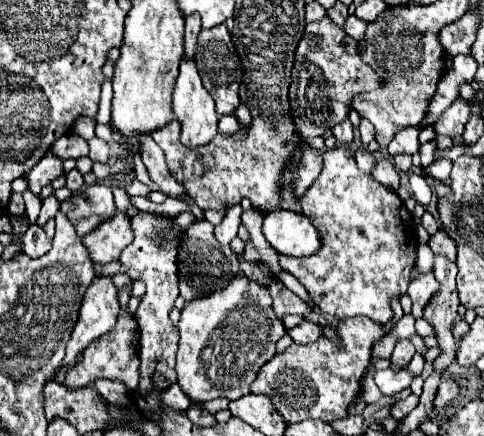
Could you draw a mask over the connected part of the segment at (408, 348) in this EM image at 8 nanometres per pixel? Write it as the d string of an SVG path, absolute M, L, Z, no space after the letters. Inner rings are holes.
M398 340L396 342L396 348L394 348L394 352L392 352L392 364L394 366L400 366L400 368L406 368L408 364L410 364L410 360L412 360L412 356L414 356L414 344L410 342L410 340Z

